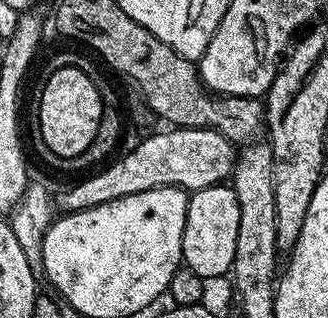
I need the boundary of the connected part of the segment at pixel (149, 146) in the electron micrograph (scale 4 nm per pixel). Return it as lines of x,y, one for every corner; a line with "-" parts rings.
171,126
166,130
168,132
155,132
152,136
144,135
139,141
137,150
116,155
110,163
100,167
94,174
79,178
84,180
79,180
72,188
65,189
59,198
57,196
58,211
63,214
84,212
113,202
117,198
141,194
154,188
182,188
188,193
193,193
214,184
222,184
230,177
232,170
235,169
237,148
225,134
212,128

